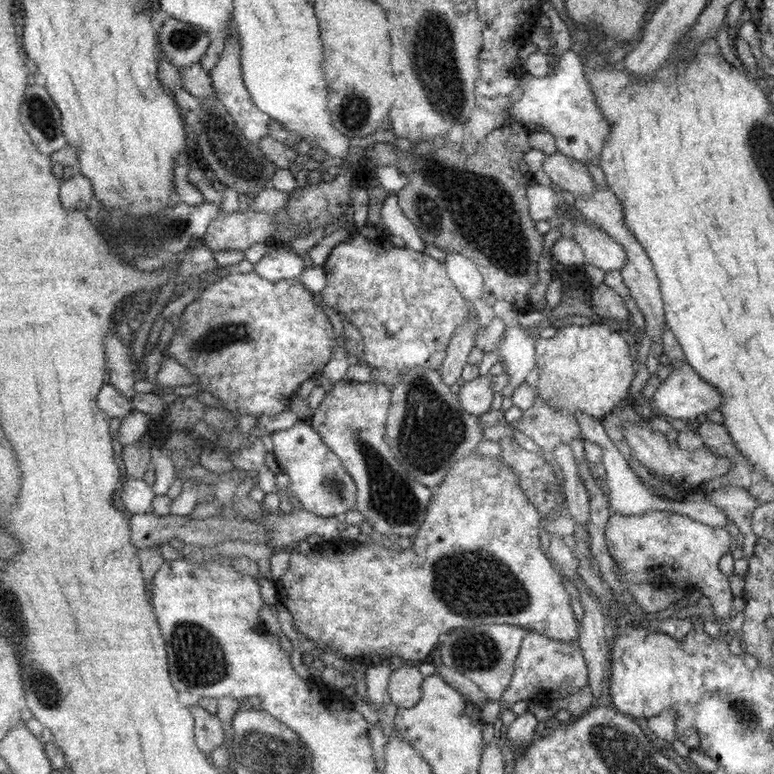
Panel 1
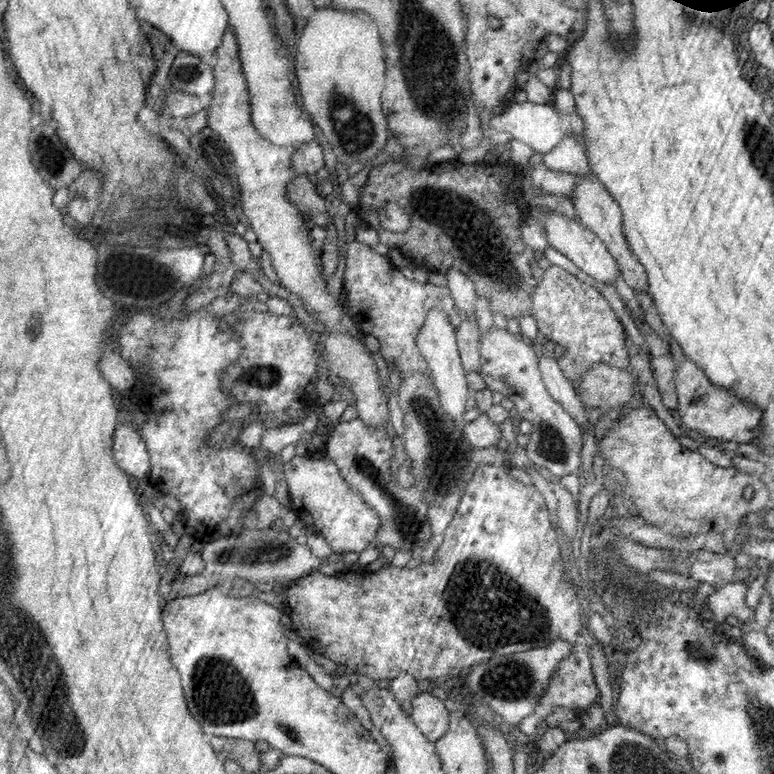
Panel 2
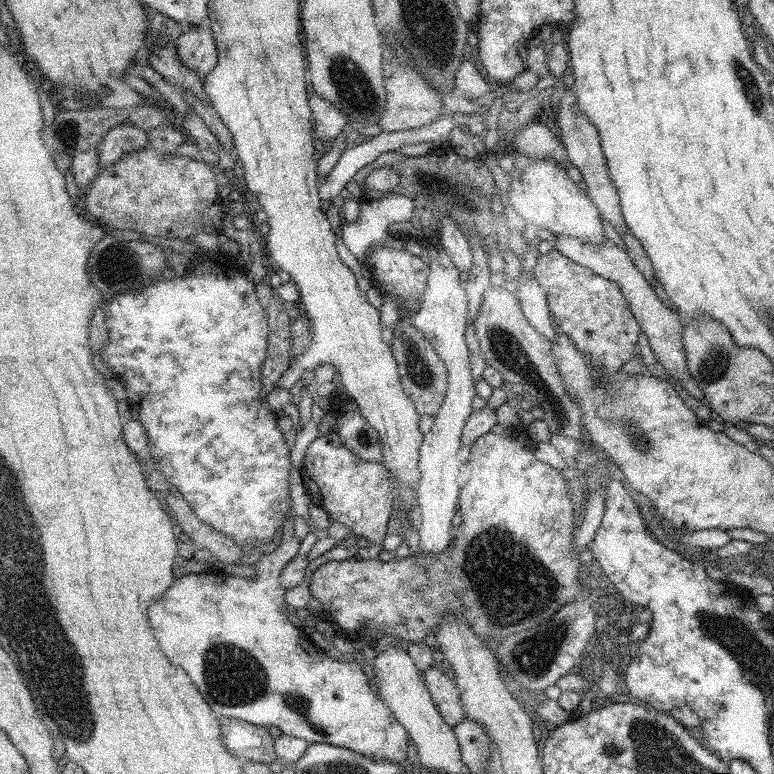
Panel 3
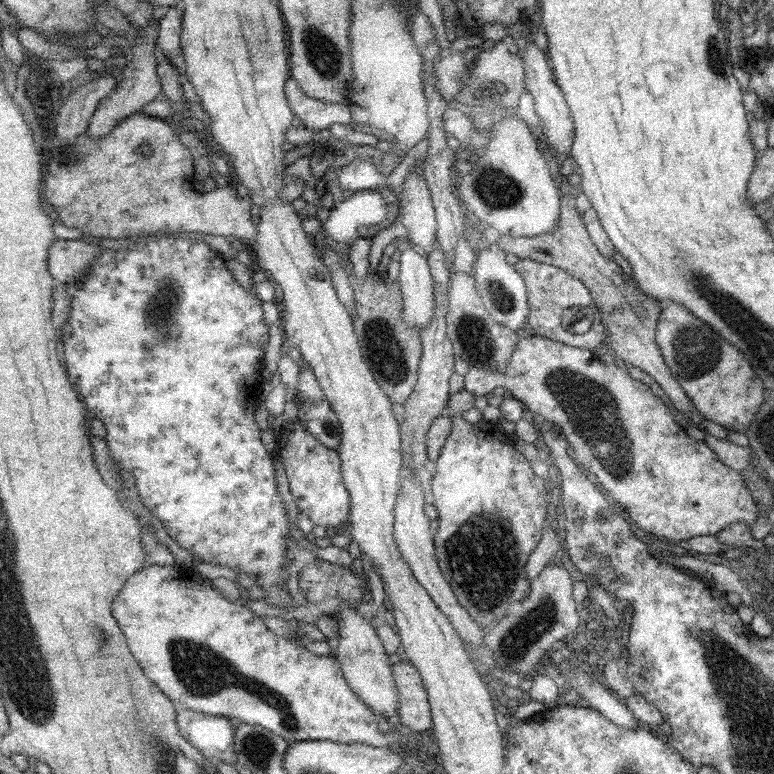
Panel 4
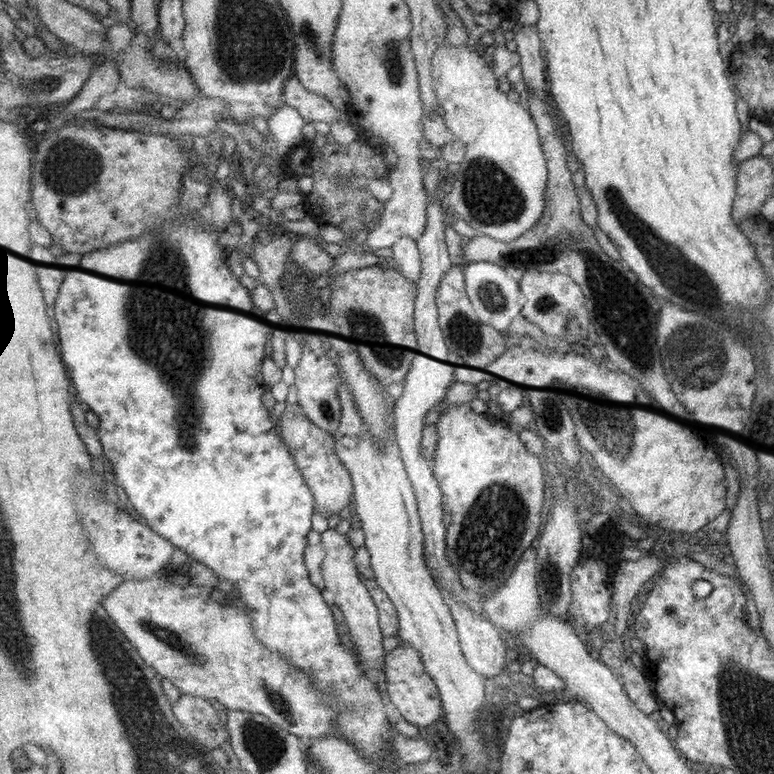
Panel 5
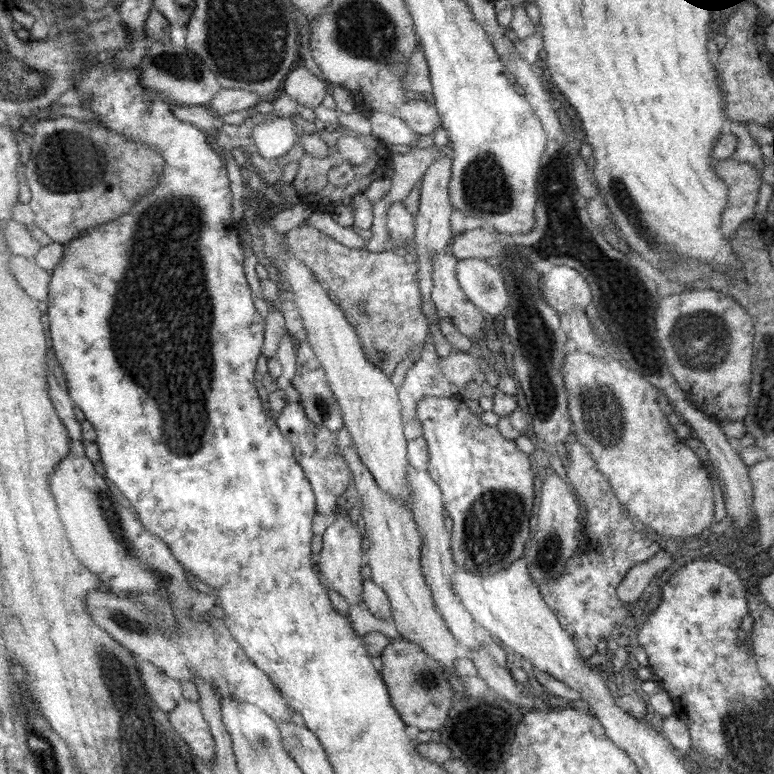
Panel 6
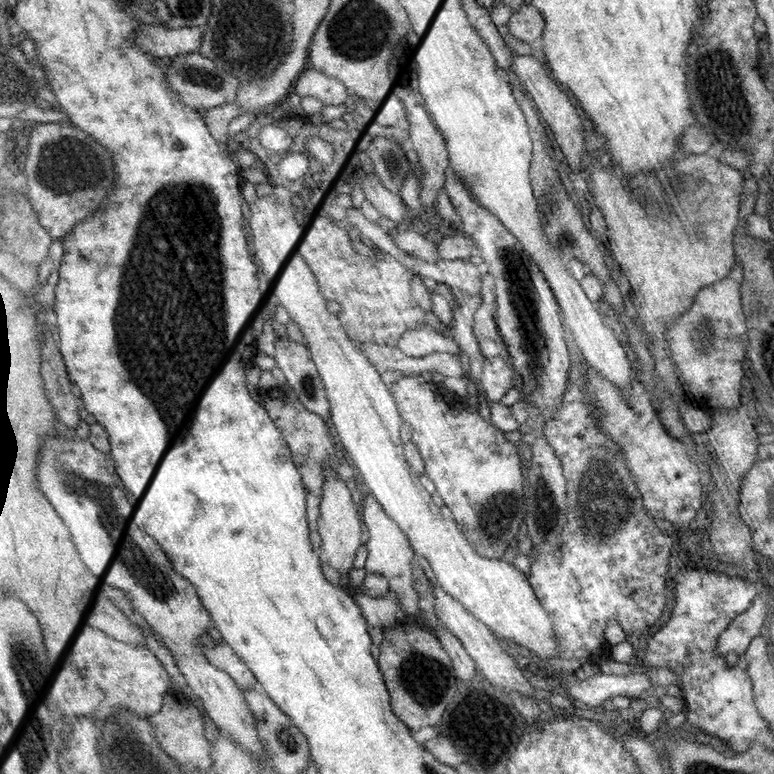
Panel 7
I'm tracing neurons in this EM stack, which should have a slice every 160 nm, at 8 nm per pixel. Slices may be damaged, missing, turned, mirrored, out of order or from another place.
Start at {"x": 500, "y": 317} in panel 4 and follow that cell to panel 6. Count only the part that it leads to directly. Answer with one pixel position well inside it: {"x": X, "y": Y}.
{"x": 481, "y": 281}

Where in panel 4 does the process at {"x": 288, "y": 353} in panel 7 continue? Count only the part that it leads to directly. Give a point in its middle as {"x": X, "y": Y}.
{"x": 315, "y": 415}

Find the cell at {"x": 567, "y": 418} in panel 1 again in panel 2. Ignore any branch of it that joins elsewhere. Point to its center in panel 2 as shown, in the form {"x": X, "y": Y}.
{"x": 508, "y": 367}

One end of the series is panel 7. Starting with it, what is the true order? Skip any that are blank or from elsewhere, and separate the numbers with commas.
7, 6, 5, 4, 3, 2, 1

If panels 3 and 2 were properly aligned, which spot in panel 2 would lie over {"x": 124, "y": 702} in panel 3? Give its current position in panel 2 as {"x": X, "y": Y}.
{"x": 108, "y": 715}

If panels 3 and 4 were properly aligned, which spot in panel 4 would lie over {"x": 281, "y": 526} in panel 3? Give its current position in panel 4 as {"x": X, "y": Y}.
{"x": 253, "y": 523}

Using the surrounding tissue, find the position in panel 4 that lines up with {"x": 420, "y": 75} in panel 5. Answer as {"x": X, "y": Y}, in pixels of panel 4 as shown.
{"x": 422, "y": 69}

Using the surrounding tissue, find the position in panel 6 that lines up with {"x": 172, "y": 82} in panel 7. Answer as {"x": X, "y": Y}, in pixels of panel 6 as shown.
{"x": 167, "y": 79}

